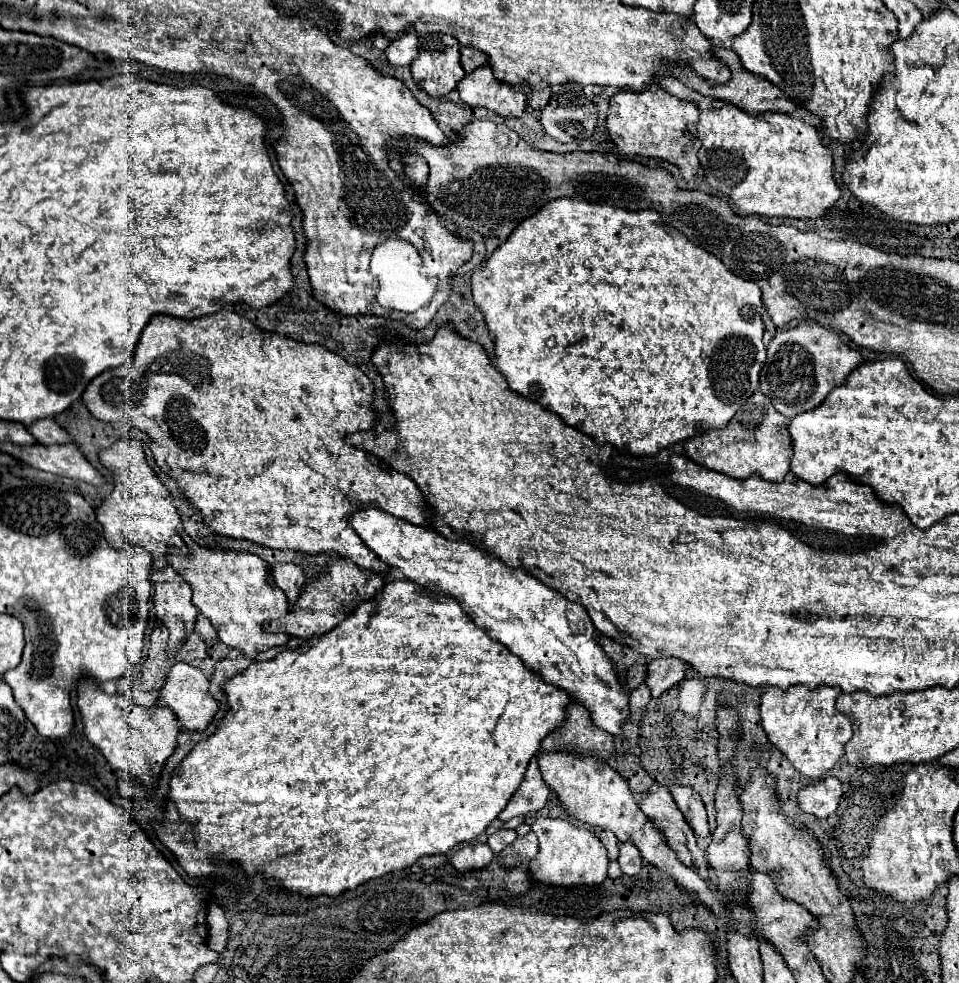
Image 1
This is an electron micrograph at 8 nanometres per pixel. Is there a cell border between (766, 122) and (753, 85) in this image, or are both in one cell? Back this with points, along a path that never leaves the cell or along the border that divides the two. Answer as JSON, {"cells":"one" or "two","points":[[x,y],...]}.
{"cells":"two","points":[[726,103],[732,103],[751,115],[760,115],[767,111],[789,114]]}

